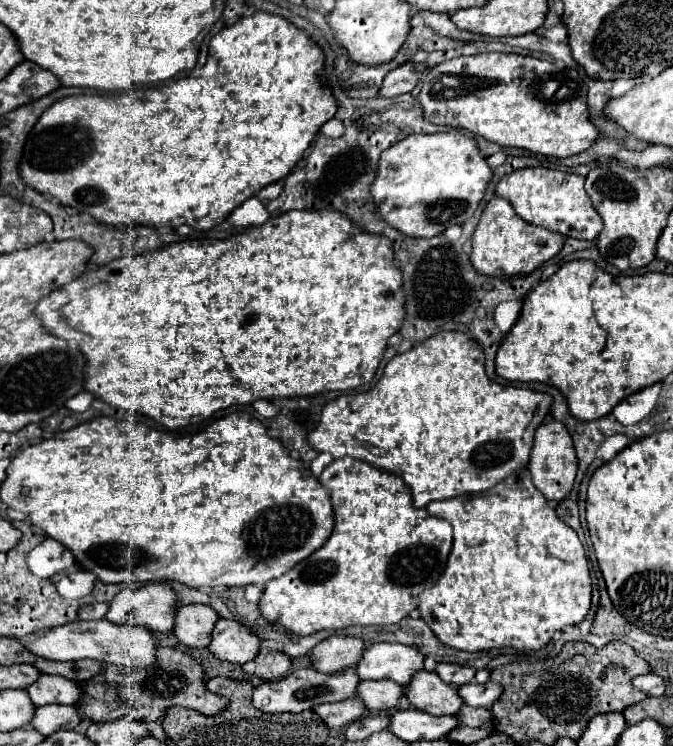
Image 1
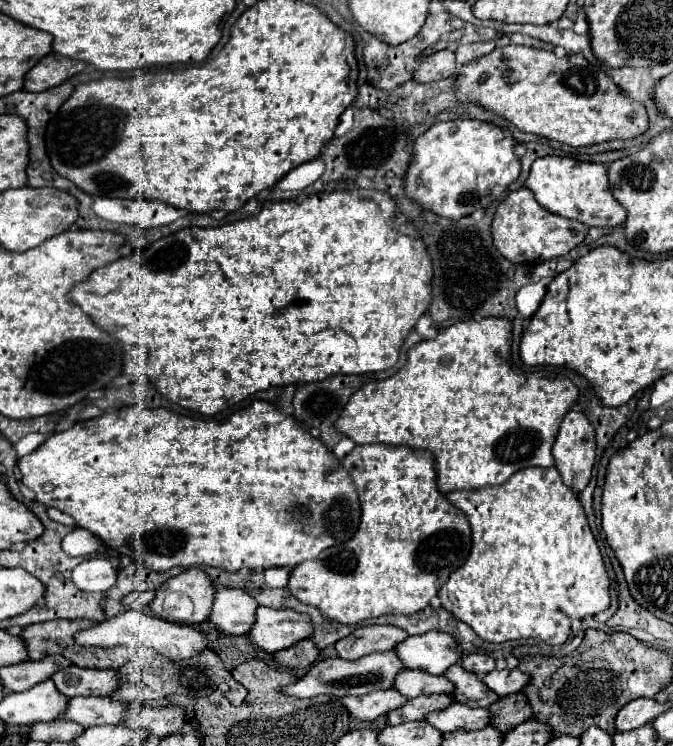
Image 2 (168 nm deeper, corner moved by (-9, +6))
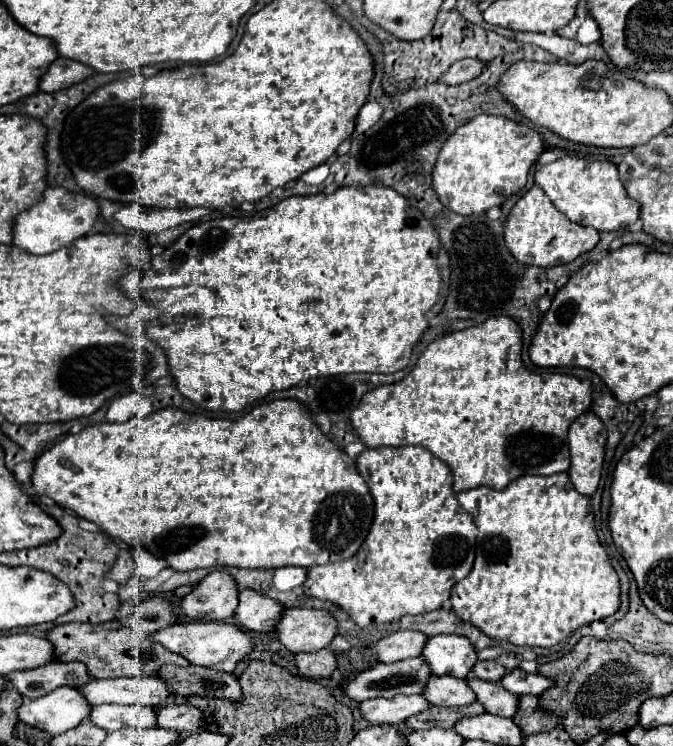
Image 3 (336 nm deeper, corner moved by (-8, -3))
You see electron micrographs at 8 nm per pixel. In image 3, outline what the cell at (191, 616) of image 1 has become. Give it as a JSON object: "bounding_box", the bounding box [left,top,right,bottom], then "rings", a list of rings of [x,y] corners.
{"bounding_box":[235,590,285,632],"rings":[[[241,590],[239,594],[239,606],[235,612],[235,620],[251,632],[273,632],[279,616],[285,612],[283,604],[277,600],[271,600],[269,596],[263,596],[255,590]]]}

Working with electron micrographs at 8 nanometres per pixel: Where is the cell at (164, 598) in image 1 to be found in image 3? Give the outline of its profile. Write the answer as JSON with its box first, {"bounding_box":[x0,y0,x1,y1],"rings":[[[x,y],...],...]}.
{"bounding_box":[181,570,239,620],"rings":[[[225,570],[211,572],[205,580],[195,584],[193,592],[181,602],[181,616],[227,620],[235,614],[239,604],[239,588],[231,574]]]}

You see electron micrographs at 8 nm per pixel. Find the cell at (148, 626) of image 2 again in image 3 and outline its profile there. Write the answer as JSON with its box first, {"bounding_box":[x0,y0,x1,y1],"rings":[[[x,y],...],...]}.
{"bounding_box":[155,620,255,672],"rings":[[[191,620],[191,622],[173,624],[169,628],[159,630],[155,634],[155,640],[161,642],[167,650],[187,658],[191,664],[207,666],[207,668],[223,670],[223,672],[233,672],[235,666],[245,656],[249,656],[255,648],[255,644],[251,640],[251,634],[247,630],[241,630],[239,624],[217,622],[217,620]]]}

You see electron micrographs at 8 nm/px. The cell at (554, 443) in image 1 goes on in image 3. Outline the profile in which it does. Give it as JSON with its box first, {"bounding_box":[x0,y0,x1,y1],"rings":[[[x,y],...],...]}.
{"bounding_box":[569,412,607,496],"rings":[[[593,412],[581,414],[569,428],[569,452],[571,468],[569,478],[577,492],[591,496],[601,480],[601,468],[605,460],[607,428]]]}

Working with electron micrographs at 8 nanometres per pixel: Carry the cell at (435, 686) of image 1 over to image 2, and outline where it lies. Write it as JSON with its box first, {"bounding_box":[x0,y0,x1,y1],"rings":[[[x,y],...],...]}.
{"bounding_box":[444,663,498,707],"rings":[[[458,663],[444,671],[444,677],[454,683],[454,701],[464,703],[468,707],[488,707],[498,697],[478,679],[478,675],[464,671]]]}

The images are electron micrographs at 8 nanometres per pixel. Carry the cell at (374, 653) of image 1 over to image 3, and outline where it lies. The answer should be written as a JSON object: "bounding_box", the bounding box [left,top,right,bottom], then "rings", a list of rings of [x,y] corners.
{"bounding_box":[421,634,477,678],"rings":[[[457,634],[429,638],[421,656],[429,662],[433,676],[451,674],[457,678],[467,678],[477,662],[475,646],[469,638]]]}

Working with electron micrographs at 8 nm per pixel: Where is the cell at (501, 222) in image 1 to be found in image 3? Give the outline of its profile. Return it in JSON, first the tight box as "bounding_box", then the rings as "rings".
{"bounding_box":[505,186,599,268],"rings":[[[539,186],[529,188],[513,206],[505,220],[505,244],[511,254],[523,262],[541,268],[573,262],[579,254],[589,252],[599,242],[599,232],[591,226],[581,226],[563,216]]]}

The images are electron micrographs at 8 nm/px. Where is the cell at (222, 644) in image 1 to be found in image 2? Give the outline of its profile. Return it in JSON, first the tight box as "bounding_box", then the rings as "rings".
{"bounding_box":[248,607,312,653],"rings":[[[266,607],[256,609],[256,621],[248,631],[248,639],[252,645],[276,653],[282,651],[296,641],[310,637],[312,625],[306,615],[296,611],[274,611]]]}

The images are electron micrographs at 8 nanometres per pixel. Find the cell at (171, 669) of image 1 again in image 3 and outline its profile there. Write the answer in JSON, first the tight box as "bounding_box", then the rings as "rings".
{"bounding_box":[159,666,241,698],"rings":[[[163,666],[159,678],[173,688],[175,696],[209,696],[209,698],[241,698],[241,686],[235,674],[219,672],[203,666]]]}

